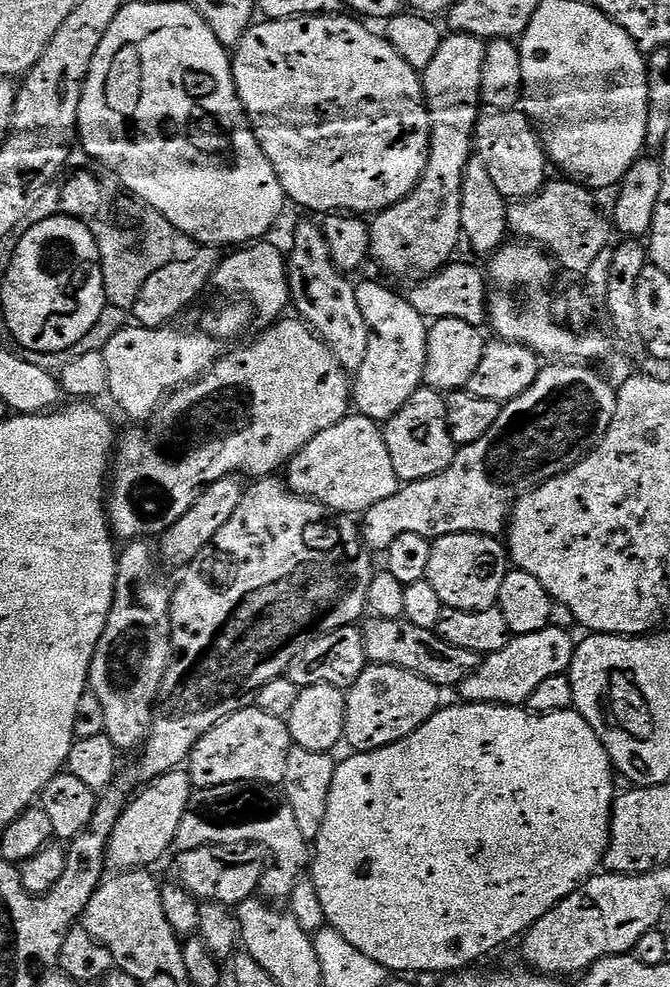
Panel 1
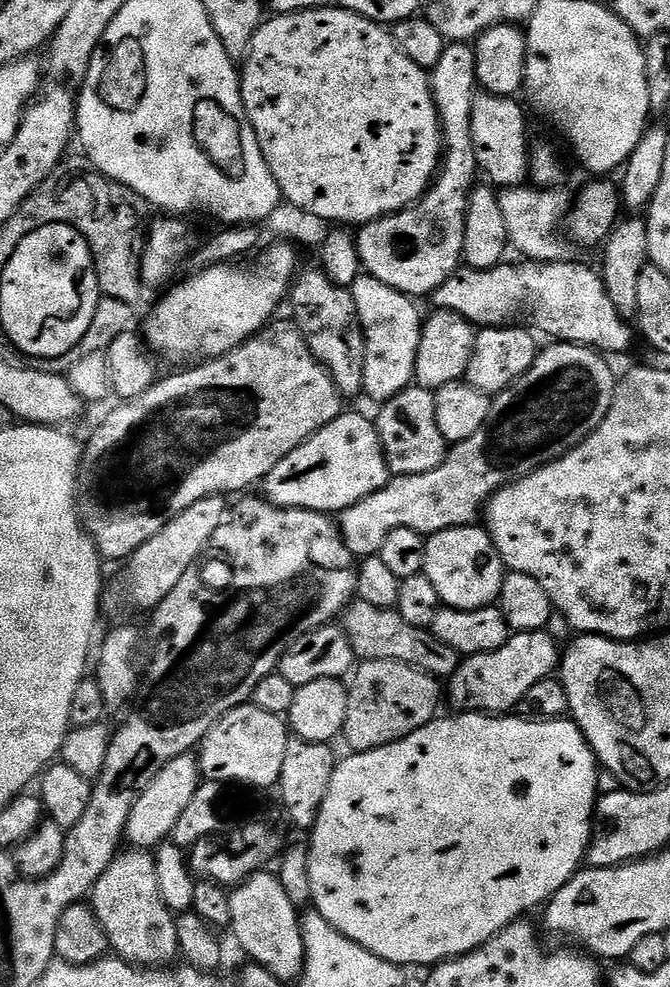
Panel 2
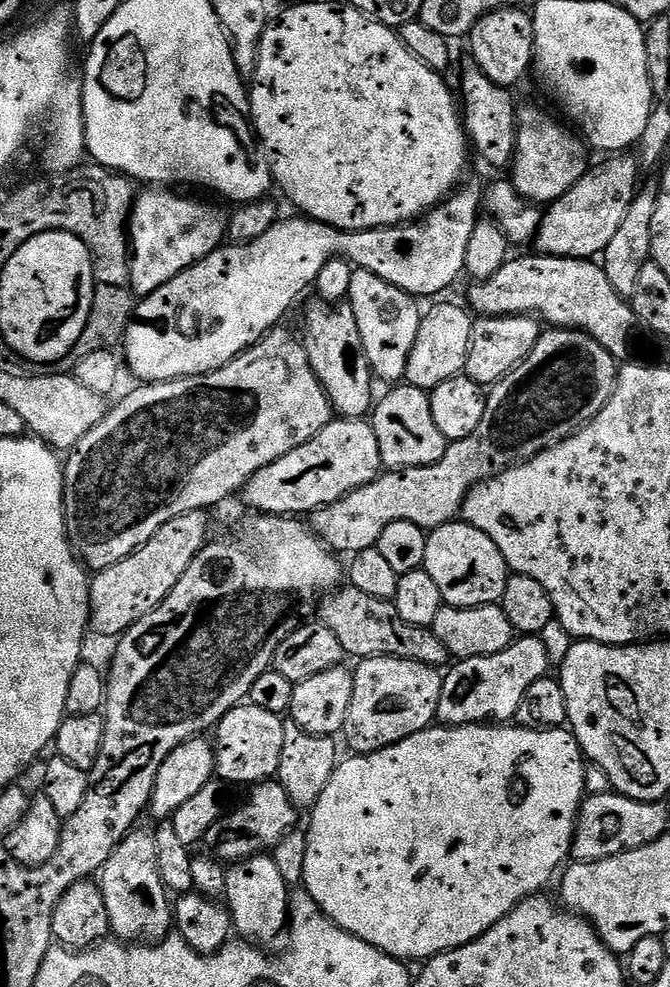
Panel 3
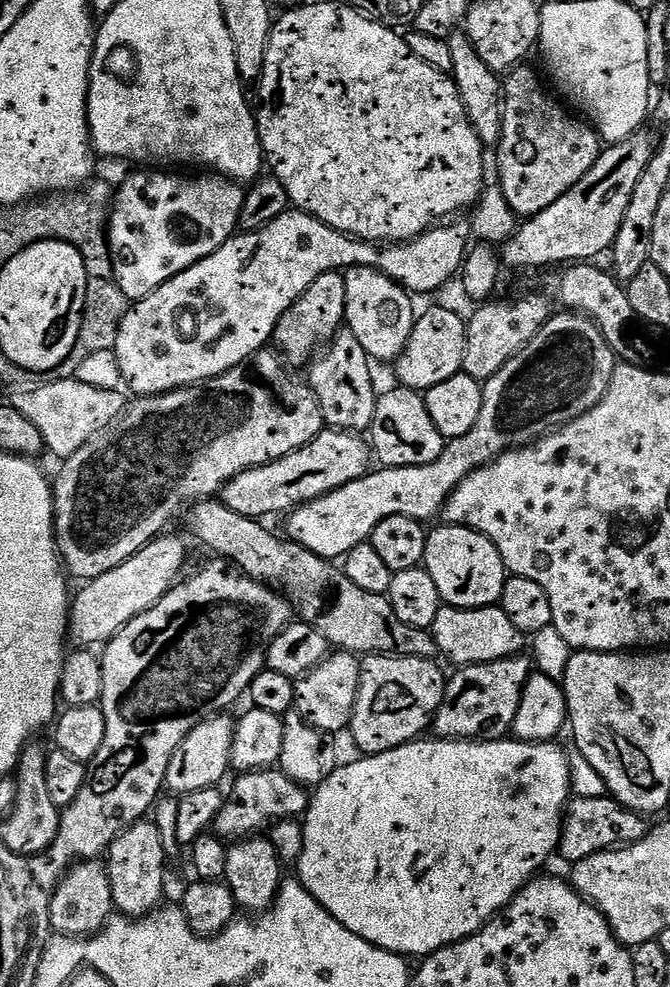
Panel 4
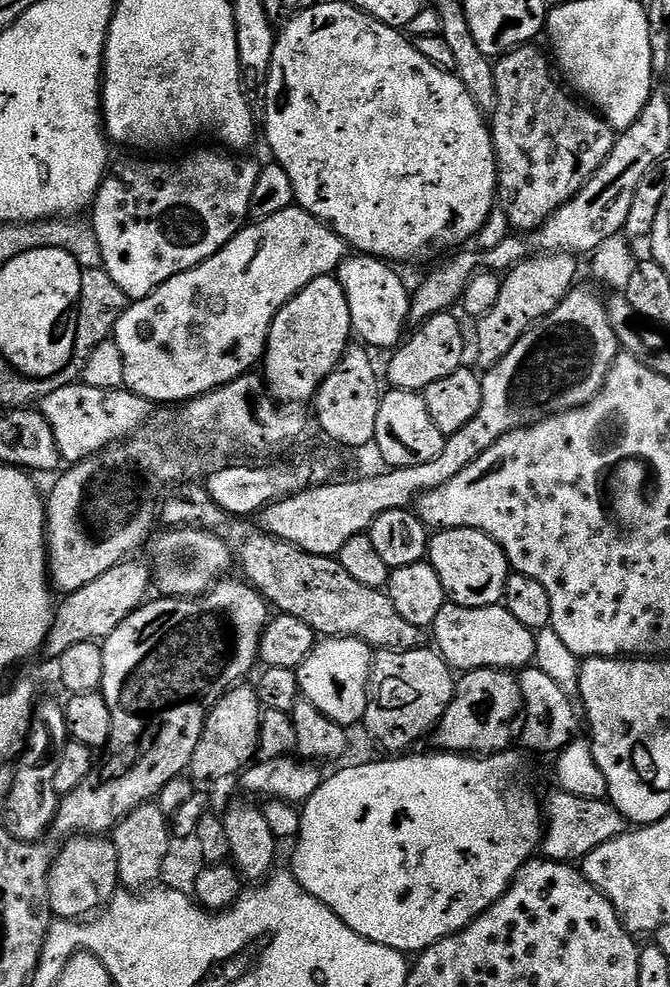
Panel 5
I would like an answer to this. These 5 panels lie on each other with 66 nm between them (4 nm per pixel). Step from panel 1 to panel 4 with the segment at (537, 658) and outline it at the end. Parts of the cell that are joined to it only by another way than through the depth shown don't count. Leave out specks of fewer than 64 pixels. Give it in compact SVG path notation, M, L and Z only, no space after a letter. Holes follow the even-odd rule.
M517 654L498 662L466 664L455 671L450 680L456 683L456 693L451 693L450 702L436 713L435 735L446 740L475 740L485 734L490 740L507 737L518 714L522 690L534 671L533 661L527 655Z

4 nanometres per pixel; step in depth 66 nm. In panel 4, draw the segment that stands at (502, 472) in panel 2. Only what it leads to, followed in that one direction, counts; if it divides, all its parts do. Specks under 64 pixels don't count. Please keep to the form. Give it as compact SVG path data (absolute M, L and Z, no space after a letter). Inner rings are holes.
M567 310L557 311L545 324L525 348L494 378L483 381L484 397L482 398L482 414L478 414L478 422L474 422L474 430L462 434L462 438L454 438L447 441L442 454L434 462L426 466L406 466L405 468L381 467L380 472L370 470L362 478L354 482L346 482L338 490L326 494L322 498L314 498L306 502L301 508L292 509L288 520L287 535L295 543L310 550L314 555L323 560L339 561L347 556L354 546L371 541L374 530L382 518L391 516L405 516L421 522L429 522L435 516L439 517L444 511L444 503L466 477L474 470L484 468L492 461L511 452L513 448L522 448L536 441L544 439L550 432L567 426L577 420L582 414L586 414L606 394L610 386L610 378L617 366L617 358L610 350L606 338L598 330L598 326L589 316L579 312Z

